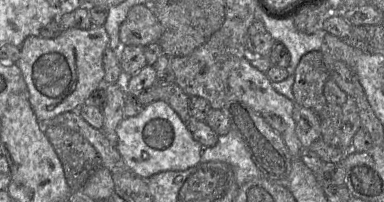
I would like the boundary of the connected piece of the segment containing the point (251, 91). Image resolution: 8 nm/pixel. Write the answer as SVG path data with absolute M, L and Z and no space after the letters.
M245 57L240 60L239 64L235 66L229 76L228 76L228 89L230 93L233 93L240 101L242 101L244 104L249 106L253 111L256 113L272 113L277 116L279 116L285 123L285 130L281 134L282 139L286 145L286 148L291 156L291 168L292 168L292 160L298 159L300 157L300 151L302 149L301 144L296 136L295 133L295 121L292 117L292 113L295 107L295 101L290 100L287 97L279 94L272 86L272 82L269 80L268 76L256 69L251 65L249 60Z

